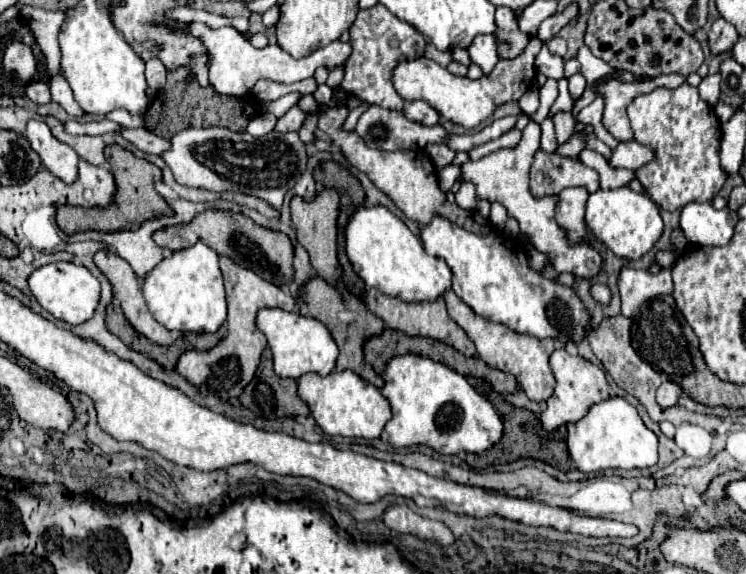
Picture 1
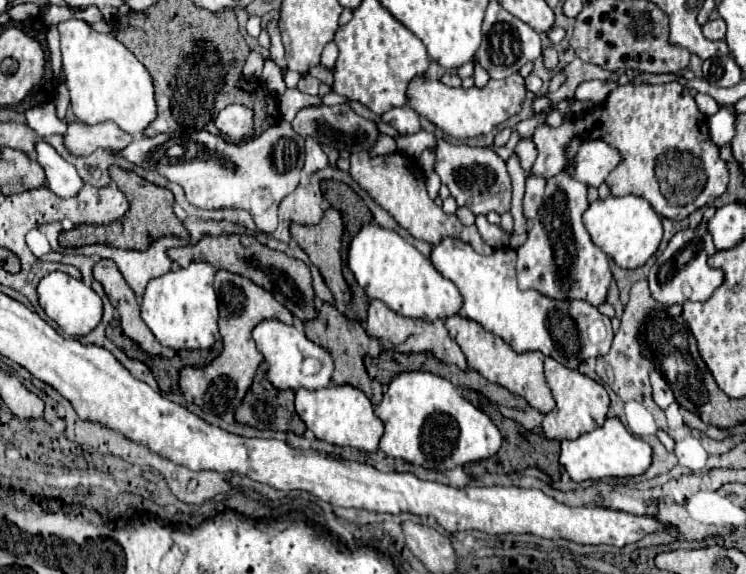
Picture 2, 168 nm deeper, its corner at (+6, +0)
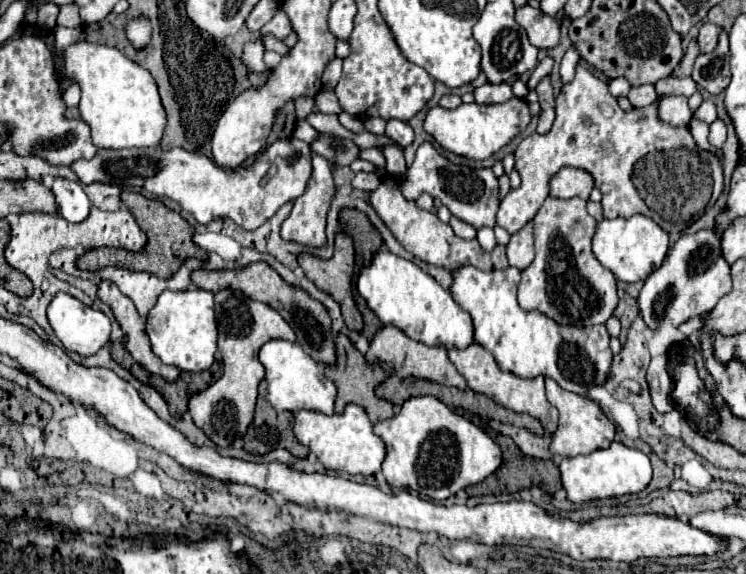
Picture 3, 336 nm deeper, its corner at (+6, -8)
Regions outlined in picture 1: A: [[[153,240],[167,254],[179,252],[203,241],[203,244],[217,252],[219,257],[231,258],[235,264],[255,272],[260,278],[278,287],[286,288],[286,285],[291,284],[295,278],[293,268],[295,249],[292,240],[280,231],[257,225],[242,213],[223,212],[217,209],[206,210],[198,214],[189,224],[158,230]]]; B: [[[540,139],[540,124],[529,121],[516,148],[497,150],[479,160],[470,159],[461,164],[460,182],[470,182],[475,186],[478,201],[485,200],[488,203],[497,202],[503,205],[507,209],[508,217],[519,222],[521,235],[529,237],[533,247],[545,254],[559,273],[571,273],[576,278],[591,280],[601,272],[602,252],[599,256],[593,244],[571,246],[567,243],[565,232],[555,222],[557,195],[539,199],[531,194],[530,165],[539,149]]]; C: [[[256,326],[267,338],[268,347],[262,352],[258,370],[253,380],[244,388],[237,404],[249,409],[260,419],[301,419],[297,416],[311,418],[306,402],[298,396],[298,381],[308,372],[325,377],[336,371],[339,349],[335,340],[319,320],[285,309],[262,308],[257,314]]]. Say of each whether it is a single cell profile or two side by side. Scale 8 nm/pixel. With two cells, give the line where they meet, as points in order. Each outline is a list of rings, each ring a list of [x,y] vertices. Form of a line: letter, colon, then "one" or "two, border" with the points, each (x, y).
A: one
B: one
C: two, border (268, 346), (271, 352), (273, 370), (280, 377), (293, 378), (297, 381)

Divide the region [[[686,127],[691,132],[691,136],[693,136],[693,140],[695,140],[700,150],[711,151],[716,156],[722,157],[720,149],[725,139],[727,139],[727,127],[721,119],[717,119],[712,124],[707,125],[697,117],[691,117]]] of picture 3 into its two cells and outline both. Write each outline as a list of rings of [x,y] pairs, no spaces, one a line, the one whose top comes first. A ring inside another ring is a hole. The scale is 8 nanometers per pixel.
[[[691,117],[691,120],[689,120],[689,124],[687,124],[686,127],[689,132],[691,132],[691,136],[693,136],[693,140],[695,140],[695,143],[697,143],[697,147],[700,148],[700,150],[711,151],[712,153],[715,153],[716,156],[722,157],[720,149],[712,147],[708,142],[710,125],[697,119],[697,117]]]
[[[717,119],[715,122],[710,124],[708,142],[712,147],[721,149],[721,146],[723,146],[725,139],[727,139],[726,124],[724,124],[721,119]]]

